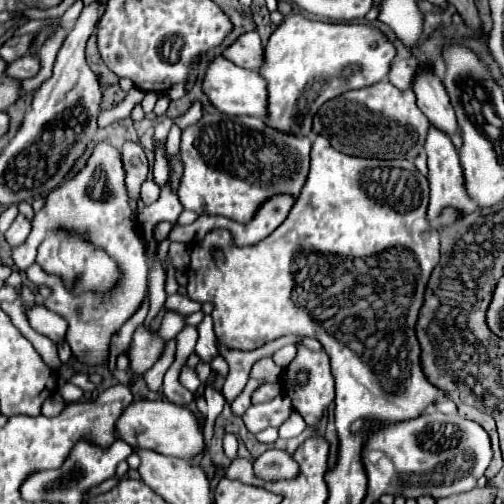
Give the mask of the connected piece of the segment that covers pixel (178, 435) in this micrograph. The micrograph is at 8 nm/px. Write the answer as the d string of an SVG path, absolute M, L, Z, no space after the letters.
M137 400L131 402L117 418L117 438L125 440L133 448L153 450L163 456L179 456L191 460L203 452L203 434L199 430L199 418L185 406L169 400Z

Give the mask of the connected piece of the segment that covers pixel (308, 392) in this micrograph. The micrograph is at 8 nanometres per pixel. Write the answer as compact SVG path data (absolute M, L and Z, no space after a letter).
M299 346L297 358L293 360L293 364L289 364L285 372L285 382L289 382L293 378L293 370L299 368L309 370L309 384L293 392L293 408L305 418L307 424L315 424L321 418L323 410L335 398L329 356L325 350L313 352L307 346Z

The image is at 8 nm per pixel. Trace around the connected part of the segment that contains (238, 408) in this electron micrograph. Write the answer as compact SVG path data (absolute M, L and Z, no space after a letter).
M253 378L248 380L243 392L239 394L231 404L231 410L233 410L235 416L237 416L237 414L239 414L239 416L245 414L245 411L251 405L251 394L261 385L263 385L263 382L259 382Z

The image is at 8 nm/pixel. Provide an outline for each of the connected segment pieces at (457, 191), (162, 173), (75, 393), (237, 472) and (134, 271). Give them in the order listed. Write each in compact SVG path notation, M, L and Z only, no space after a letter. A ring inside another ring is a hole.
M433 124L429 126L427 138L425 138L425 154L427 154L427 166L429 166L429 174L427 174L427 180L429 180L427 218L435 220L439 216L439 212L441 212L443 206L461 208L463 216L471 214L477 208L477 204L465 192L465 178L463 178L463 168L459 164L459 154L455 150L451 138L445 132L441 132L439 128L435 128Z
M155 146L155 164L153 164L153 178L159 186L163 186L167 182L169 170L167 170L167 160L165 154L161 152L161 146Z
M67 382L61 390L59 390L59 394L67 400L67 402L77 402L77 400L81 400L81 396L83 396L83 390L81 388L77 388L75 384L71 384L71 382Z
M237 458L237 460L233 460L227 468L225 468L225 474L229 476L229 478L237 478L237 480L241 480L241 482L245 482L245 484L253 484L255 486L255 474L253 474L253 466L251 466L251 460L243 460L243 458Z
M111 142L95 144L93 156L89 158L87 166L75 178L67 180L47 196L45 208L37 212L31 222L33 228L29 238L25 240L23 246L13 248L13 260L17 268L26 270L27 278L39 286L43 298L47 298L51 290L51 296L45 300L45 306L69 322L69 330L65 338L73 354L83 364L105 362L111 336L139 308L139 304L147 294L149 270L147 270L145 246L137 232L137 218L131 212L127 200L129 198L125 190L125 172L123 172L119 150ZM89 184L91 184L91 194L89 194ZM53 228L79 234L95 248L109 252L109 256L117 260L117 268L121 268L121 280L117 280L117 288L113 288L109 296L97 296L97 292L81 292L81 296L77 296L75 292L69 292L69 288L65 288L65 284L61 284L57 276L47 274L38 264L33 264L37 256L37 246L41 244L43 236L47 236L47 232Z

